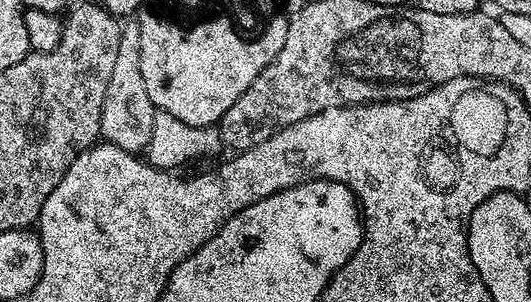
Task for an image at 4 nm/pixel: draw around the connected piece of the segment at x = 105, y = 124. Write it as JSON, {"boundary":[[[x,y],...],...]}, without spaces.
{"boundary":[[[128,20],[121,25],[118,36],[118,57],[114,68],[110,71],[110,84],[106,84],[106,100],[102,104],[102,120],[100,121],[100,138],[126,152],[139,155],[147,151],[150,128],[154,126],[154,116],[157,112],[150,100],[150,92],[146,92],[146,84],[142,80],[140,24],[139,21]]]}

